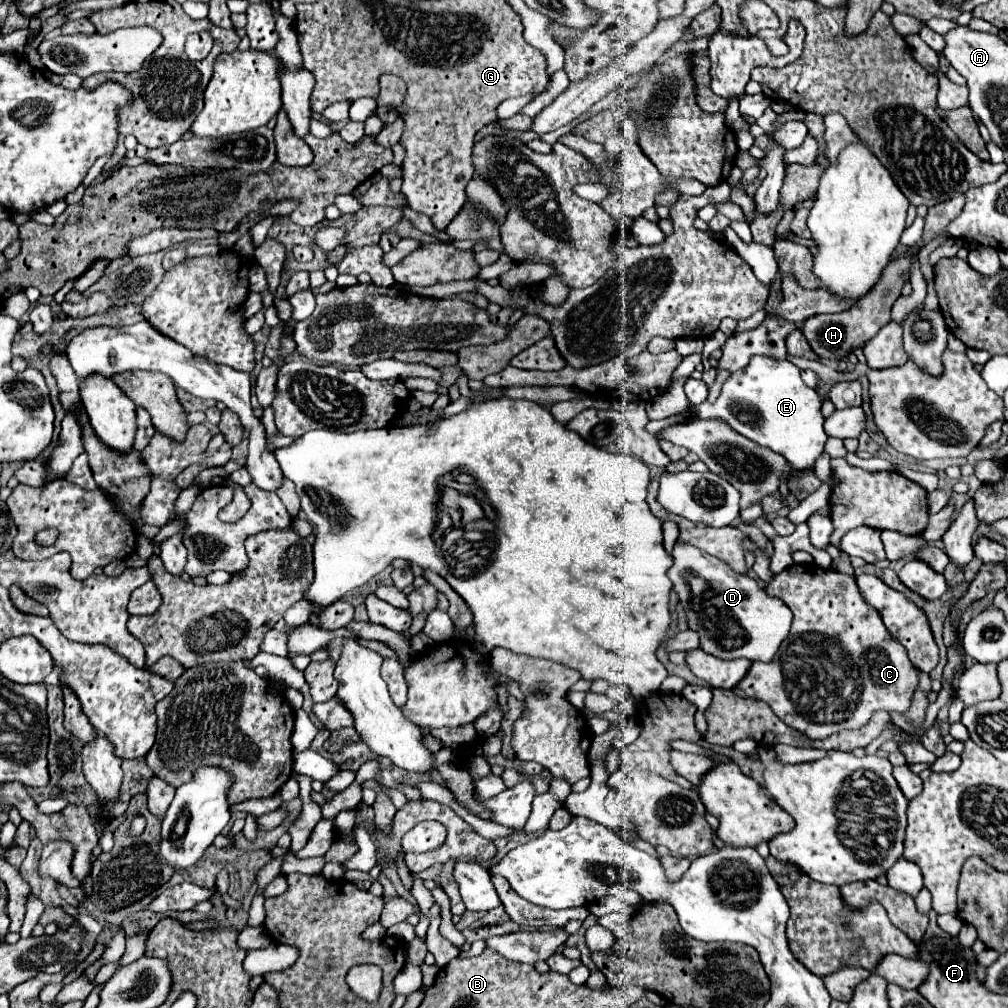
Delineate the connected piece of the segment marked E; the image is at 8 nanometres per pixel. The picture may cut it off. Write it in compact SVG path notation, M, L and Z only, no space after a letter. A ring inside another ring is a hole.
M754 355L744 371L732 373L714 403L700 403L696 407L688 407L683 414L673 415L662 420L650 420L646 430L657 435L660 429L690 418L720 419L726 421L734 431L744 437L764 445L780 455L796 469L814 467L816 459L824 453L824 443L828 435L824 433L824 417L820 411L820 395L810 389L802 377L800 369L786 359L772 359L766 355ZM748 407L748 411L744 411Z

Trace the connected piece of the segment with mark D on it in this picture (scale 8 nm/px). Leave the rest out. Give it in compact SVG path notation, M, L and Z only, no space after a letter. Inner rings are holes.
M678 541L672 557L674 565L668 571L668 577L684 605L688 627L700 635L700 649L718 659L744 657L750 661L772 661L782 639L790 631L792 611L780 599L770 597L756 579L736 573L728 563L694 545ZM688 575L696 575L706 581L706 591L702 595L696 597L692 593L690 583L686 581Z

